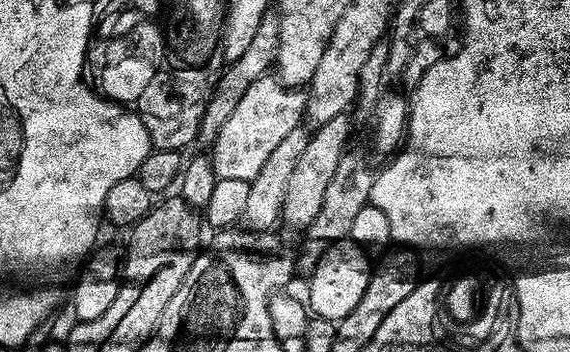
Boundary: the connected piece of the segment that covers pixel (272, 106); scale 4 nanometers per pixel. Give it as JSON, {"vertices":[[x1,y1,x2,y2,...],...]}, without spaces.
{"vertices":[[277,76,256,79,240,98,236,112,220,130,212,146,212,160,216,175,224,179,251,181,260,175,260,167,272,155,274,148,303,122,306,116,306,95,301,88,282,84]]}

